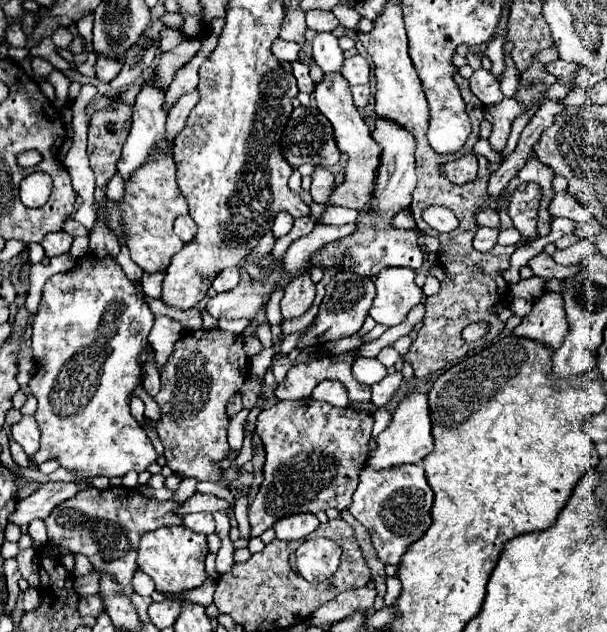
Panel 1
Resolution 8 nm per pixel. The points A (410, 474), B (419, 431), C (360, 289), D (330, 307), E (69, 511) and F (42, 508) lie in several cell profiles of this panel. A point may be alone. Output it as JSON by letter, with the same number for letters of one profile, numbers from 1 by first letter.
{"A":1,"B":2,"C":3,"D":3,"E":4,"F":5}

